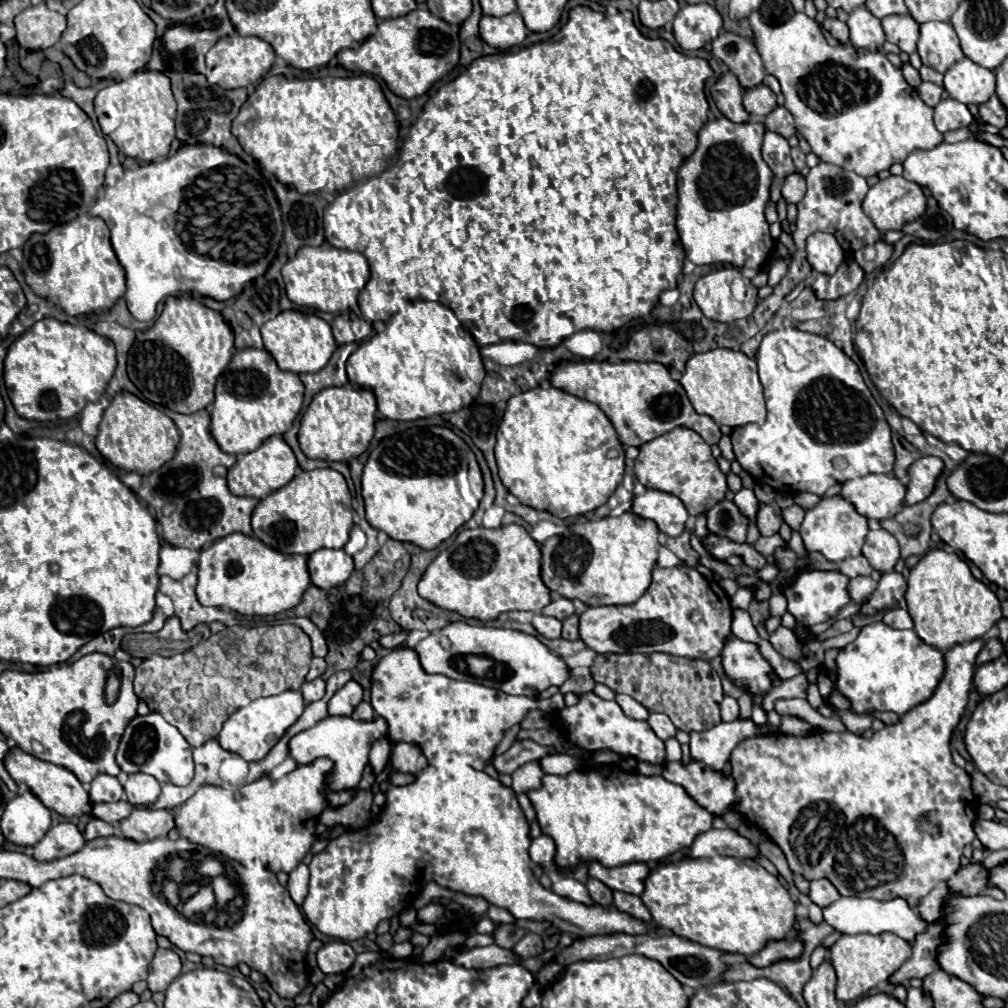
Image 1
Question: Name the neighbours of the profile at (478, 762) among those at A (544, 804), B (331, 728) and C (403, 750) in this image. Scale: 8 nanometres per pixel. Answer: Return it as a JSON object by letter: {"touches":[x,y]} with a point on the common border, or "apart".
{"A":"apart","B":{"touches":[386,721]},"C":{"touches":[418,745]}}

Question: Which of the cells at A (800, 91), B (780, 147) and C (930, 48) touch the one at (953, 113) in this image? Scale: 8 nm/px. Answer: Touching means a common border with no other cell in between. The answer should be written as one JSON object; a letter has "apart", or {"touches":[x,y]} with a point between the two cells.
{"A":{"touches":[933,122]},"B":"apart","C":"apart"}

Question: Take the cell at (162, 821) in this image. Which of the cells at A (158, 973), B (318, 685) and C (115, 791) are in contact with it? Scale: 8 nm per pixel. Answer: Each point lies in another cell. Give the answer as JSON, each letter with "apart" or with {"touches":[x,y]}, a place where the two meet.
{"A":"apart","B":"apart","C":"apart"}

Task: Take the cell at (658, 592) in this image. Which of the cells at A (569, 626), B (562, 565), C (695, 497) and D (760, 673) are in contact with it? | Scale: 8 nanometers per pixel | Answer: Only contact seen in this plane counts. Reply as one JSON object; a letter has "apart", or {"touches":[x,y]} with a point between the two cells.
{"A":{"touches":[578,627]},"B":{"touches":[629,603]},"C":"apart","D":{"touches":[724,644]}}

